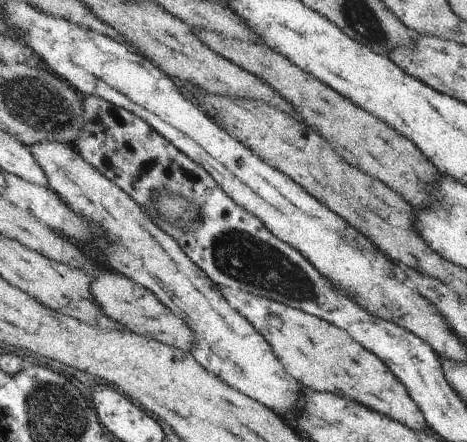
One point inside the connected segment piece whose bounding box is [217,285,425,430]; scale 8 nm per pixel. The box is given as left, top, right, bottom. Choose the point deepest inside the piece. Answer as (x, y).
(323, 357)

